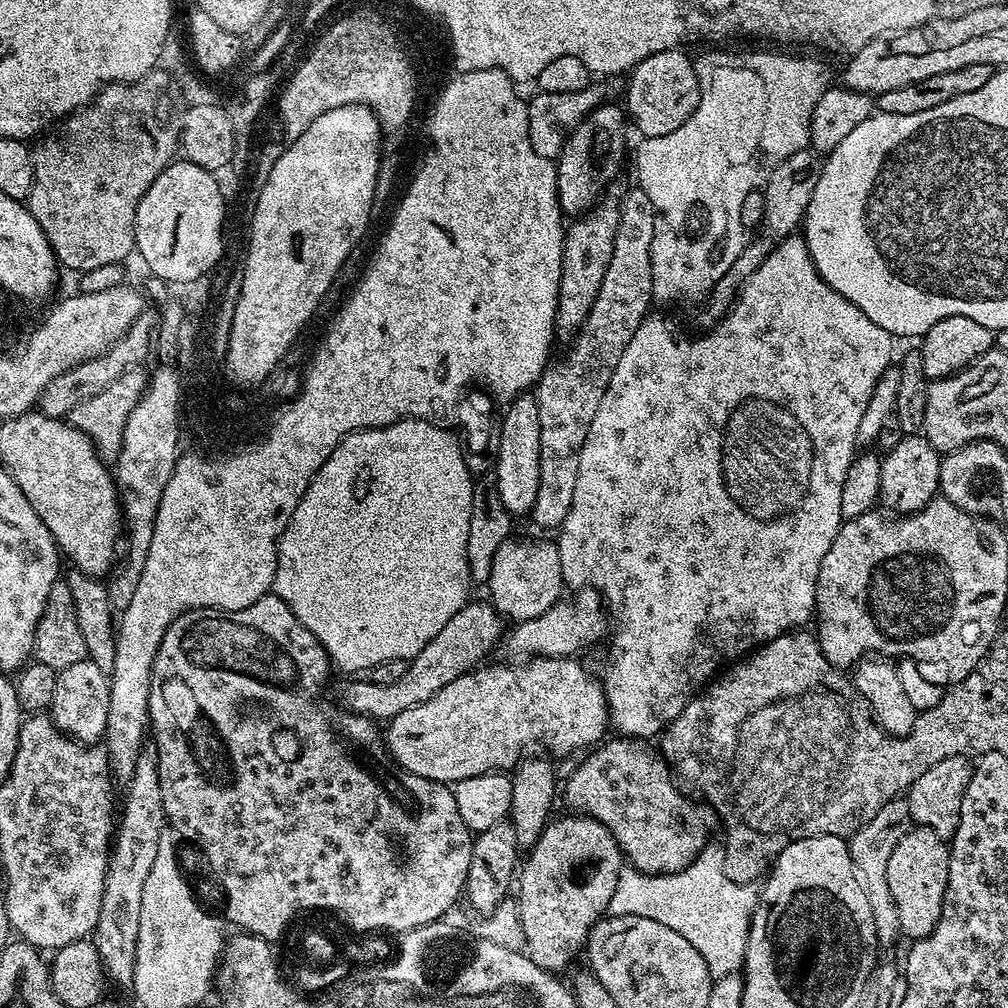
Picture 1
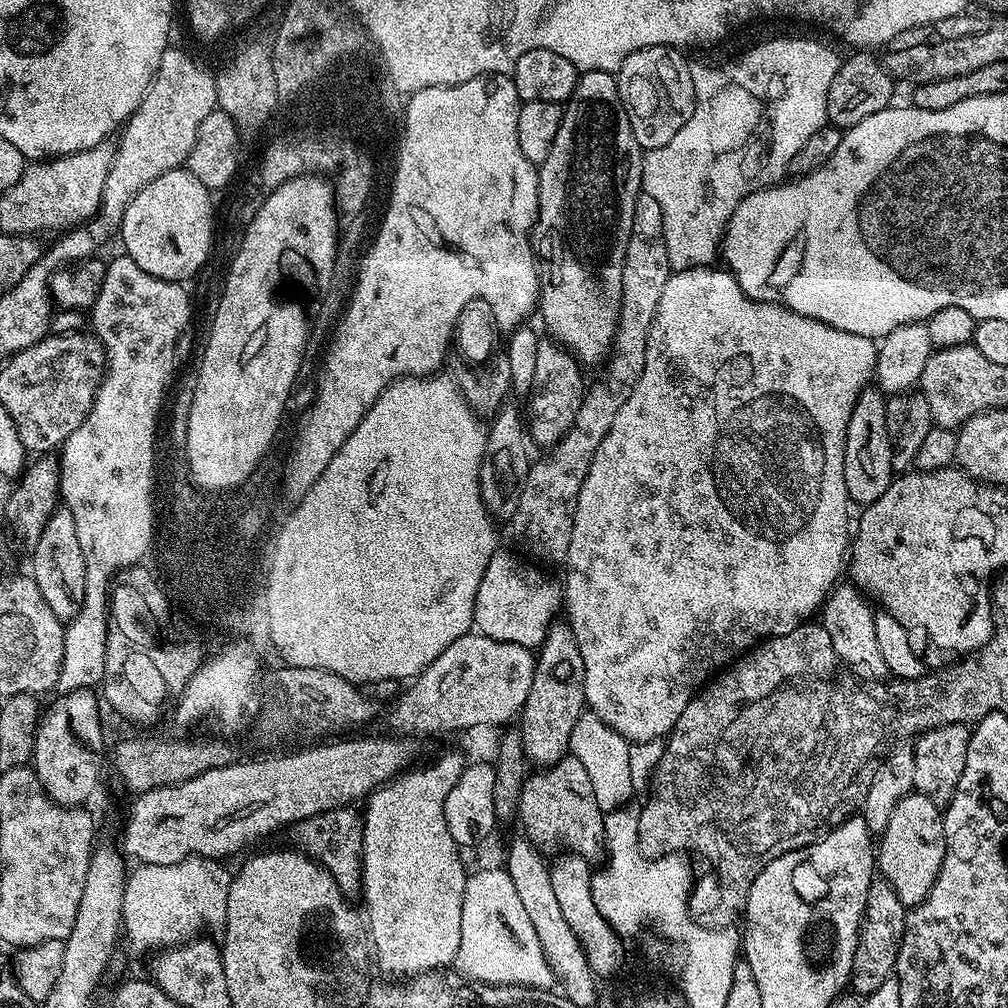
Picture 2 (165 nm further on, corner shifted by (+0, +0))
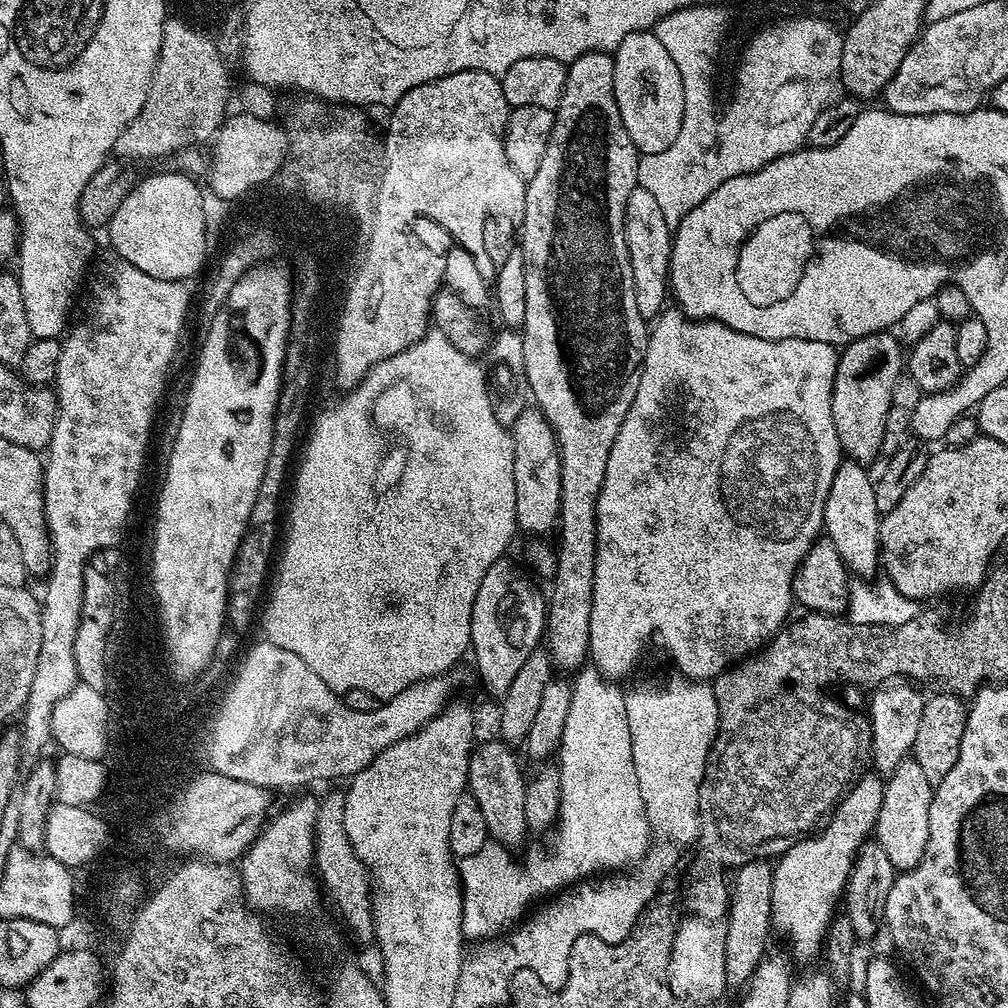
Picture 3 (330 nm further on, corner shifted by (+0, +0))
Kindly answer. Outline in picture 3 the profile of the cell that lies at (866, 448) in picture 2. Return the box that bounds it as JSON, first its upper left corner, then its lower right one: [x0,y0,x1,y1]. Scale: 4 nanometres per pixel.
[830,330,906,466]

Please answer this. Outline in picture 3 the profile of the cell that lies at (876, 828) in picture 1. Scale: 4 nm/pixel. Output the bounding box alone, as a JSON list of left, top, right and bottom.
[866,676,926,777]

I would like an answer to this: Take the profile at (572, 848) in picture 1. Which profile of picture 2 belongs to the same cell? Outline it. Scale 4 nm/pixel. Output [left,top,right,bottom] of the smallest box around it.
[516,755,605,862]

